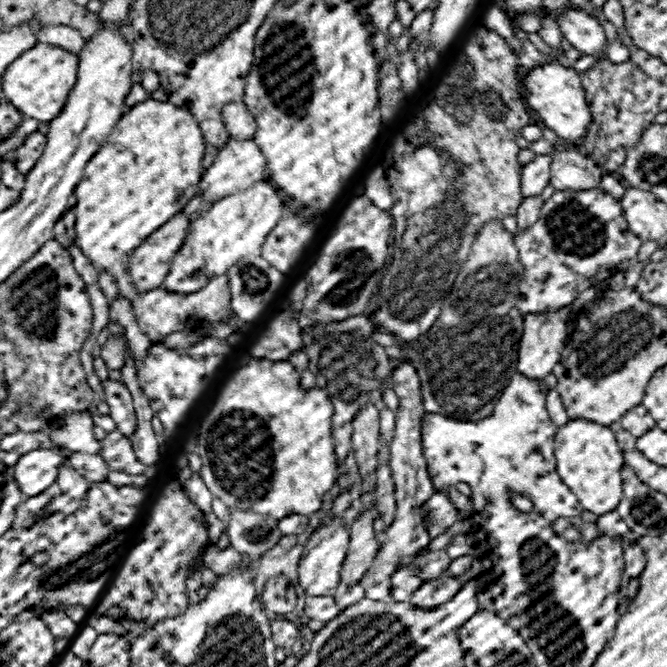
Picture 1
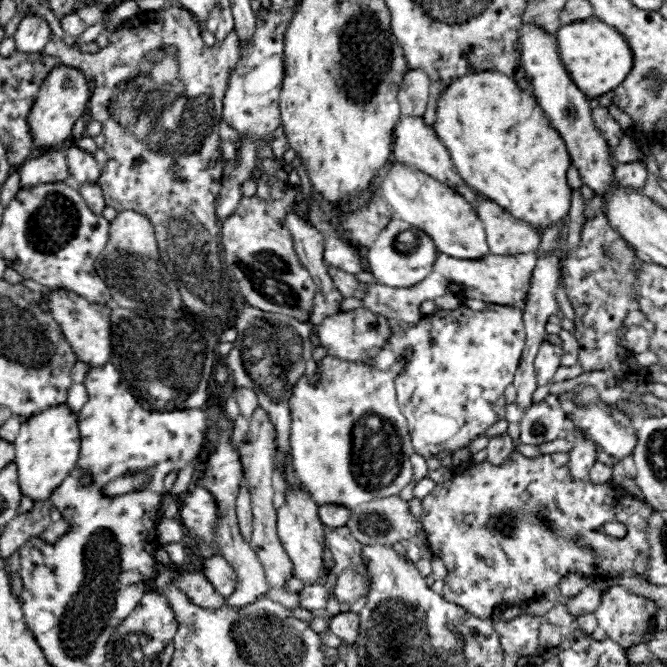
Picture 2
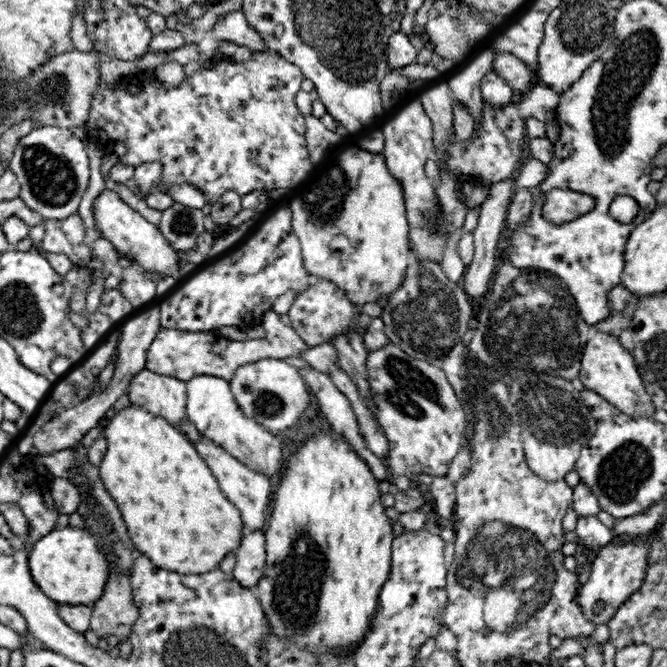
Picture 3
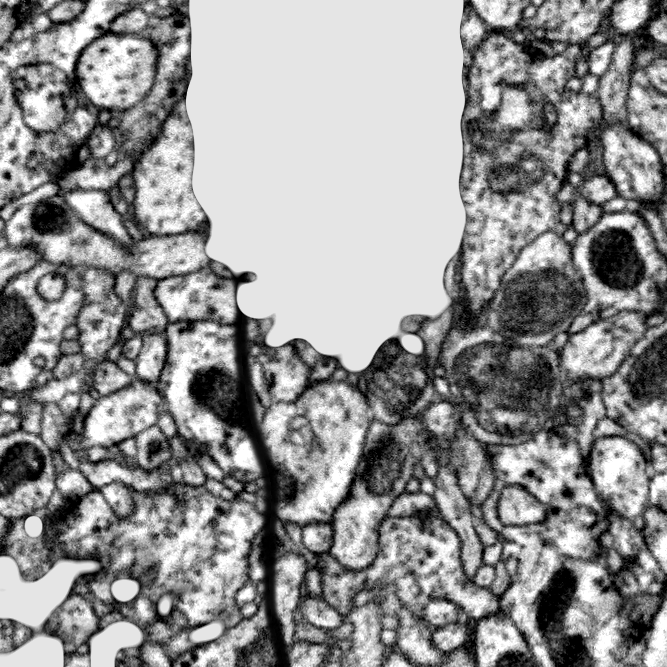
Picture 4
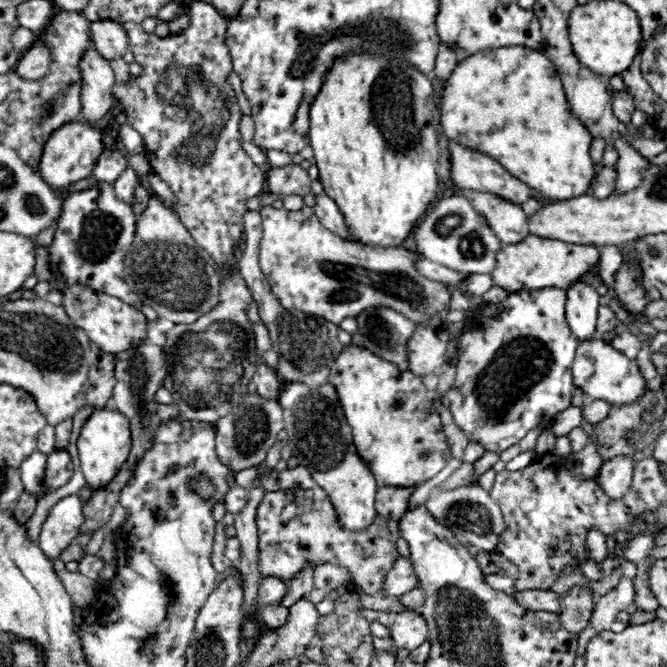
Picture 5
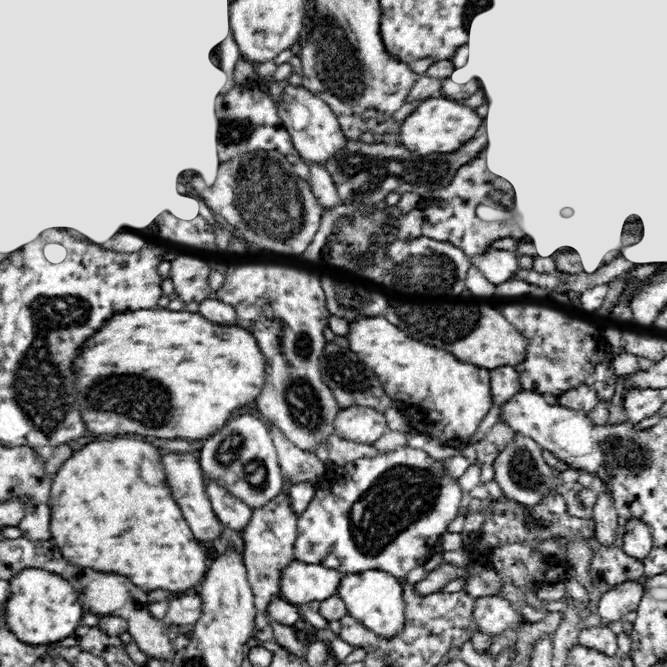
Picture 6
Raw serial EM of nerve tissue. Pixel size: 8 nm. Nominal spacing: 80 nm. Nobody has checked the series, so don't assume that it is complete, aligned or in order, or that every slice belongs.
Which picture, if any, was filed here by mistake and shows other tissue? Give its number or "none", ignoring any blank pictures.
none

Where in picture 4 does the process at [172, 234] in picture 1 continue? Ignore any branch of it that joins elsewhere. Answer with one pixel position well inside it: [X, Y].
[64, 239]

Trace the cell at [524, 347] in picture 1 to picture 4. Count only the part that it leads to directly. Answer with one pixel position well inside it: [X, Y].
[598, 352]

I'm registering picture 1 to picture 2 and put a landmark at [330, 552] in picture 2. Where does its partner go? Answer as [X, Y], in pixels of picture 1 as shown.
[299, 559]

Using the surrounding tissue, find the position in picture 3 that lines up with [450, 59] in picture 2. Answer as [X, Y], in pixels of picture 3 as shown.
[211, 586]

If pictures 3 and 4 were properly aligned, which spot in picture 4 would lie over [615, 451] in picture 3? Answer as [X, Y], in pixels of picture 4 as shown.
[606, 279]

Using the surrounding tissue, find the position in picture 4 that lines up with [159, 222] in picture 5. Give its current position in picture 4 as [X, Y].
[552, 244]

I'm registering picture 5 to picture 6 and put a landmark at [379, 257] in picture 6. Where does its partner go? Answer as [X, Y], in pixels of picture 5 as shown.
[227, 380]

